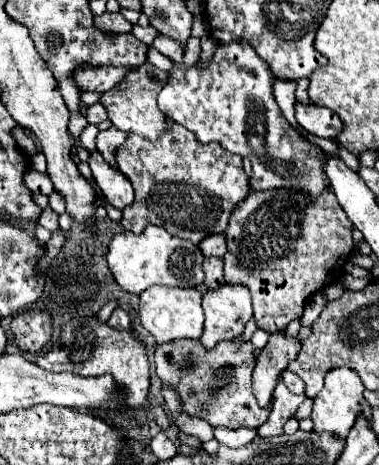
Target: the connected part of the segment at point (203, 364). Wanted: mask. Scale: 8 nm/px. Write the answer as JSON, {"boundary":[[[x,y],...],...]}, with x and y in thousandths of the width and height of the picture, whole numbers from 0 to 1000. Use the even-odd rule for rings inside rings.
{"boundary":[[[633,725],[617,733],[591,733],[570,742],[570,751],[544,755],[528,733],[470,729],[449,738],[427,738],[412,751],[412,802],[427,819],[454,824],[480,858],[485,880],[549,905],[554,914],[591,914],[607,923],[660,918],[681,923],[712,892],[712,875],[691,880],[665,849],[665,794],[670,794],[670,746],[665,738],[639,738]],[[522,867],[538,867],[544,880],[528,888]]]}

